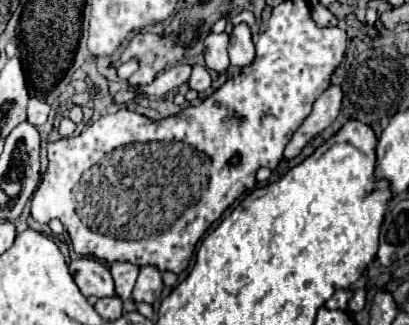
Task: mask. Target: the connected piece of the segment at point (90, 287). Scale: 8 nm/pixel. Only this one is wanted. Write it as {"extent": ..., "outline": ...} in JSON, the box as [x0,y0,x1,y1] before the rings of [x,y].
{"extent":[69,258,115,298],"outline":[[[77,258],[69,264],[69,274],[73,276],[83,296],[97,296],[97,298],[115,296],[109,268],[99,260]]]}

